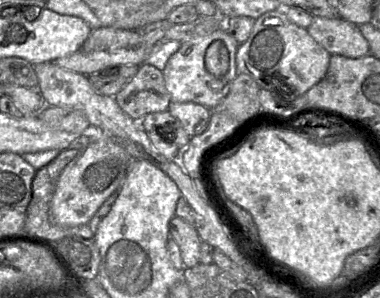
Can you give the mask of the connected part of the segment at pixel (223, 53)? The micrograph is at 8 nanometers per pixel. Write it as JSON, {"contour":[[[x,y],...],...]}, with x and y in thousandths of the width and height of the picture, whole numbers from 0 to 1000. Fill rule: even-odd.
{"contour":[[[587,91],[566,107],[476,144],[474,164],[437,208],[426,235],[434,292],[450,339],[508,342],[547,366],[566,362],[600,315],[626,248],[621,178],[629,144]]]}

